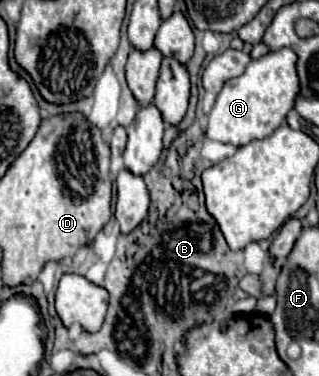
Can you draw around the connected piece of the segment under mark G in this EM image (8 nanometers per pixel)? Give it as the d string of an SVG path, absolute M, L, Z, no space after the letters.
M280 48L252 60L242 76L224 84L212 112L208 114L206 136L210 140L244 146L256 138L266 138L280 128L286 122L288 112L294 108L300 92L296 62L298 56L292 48Z

